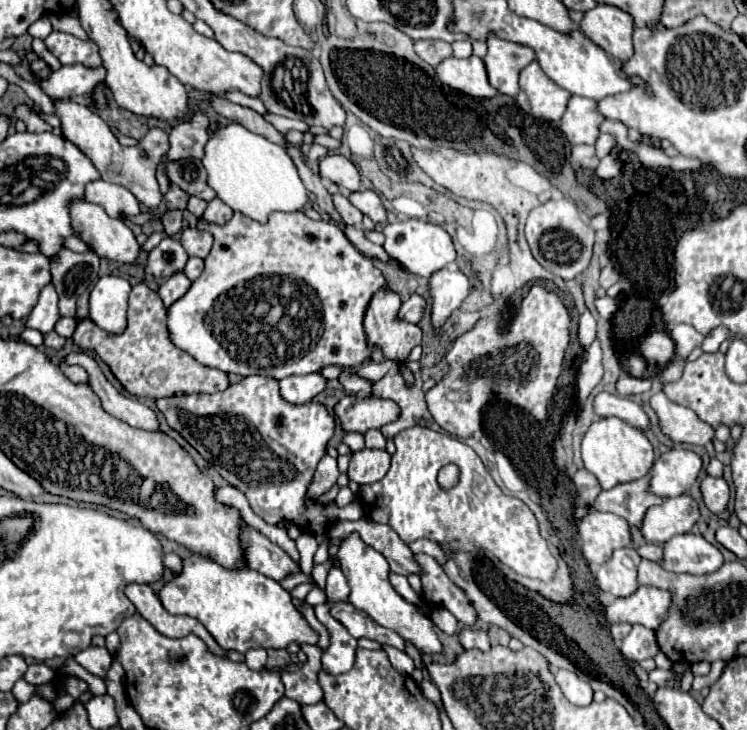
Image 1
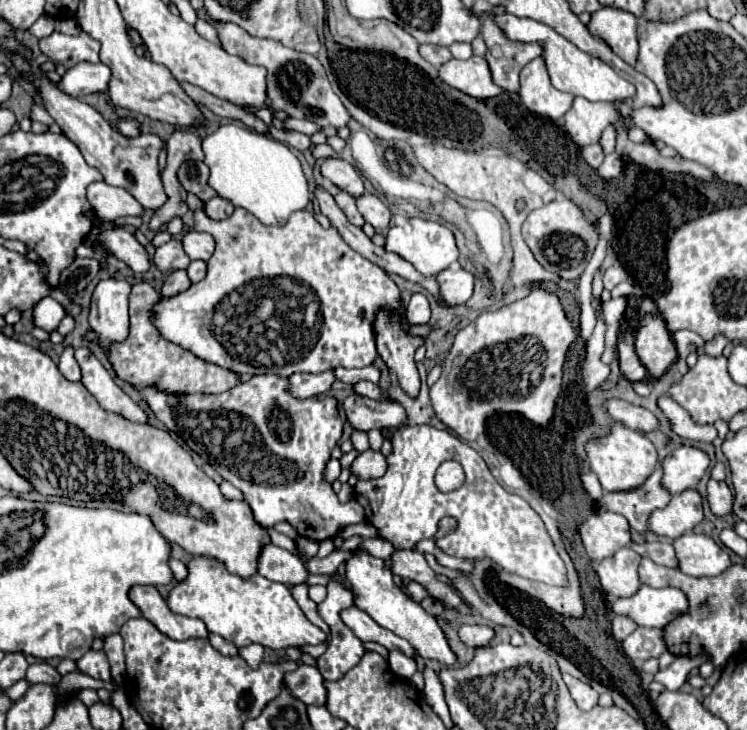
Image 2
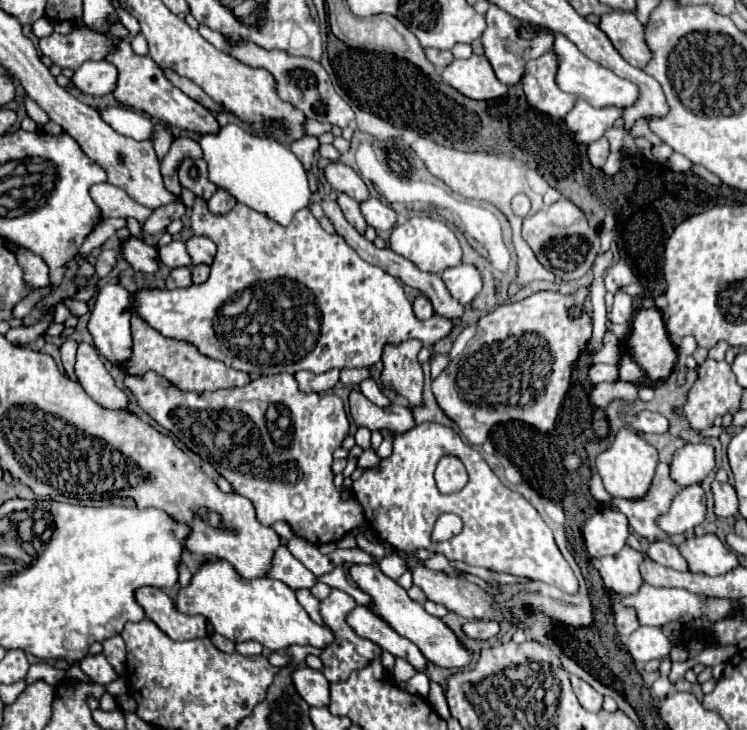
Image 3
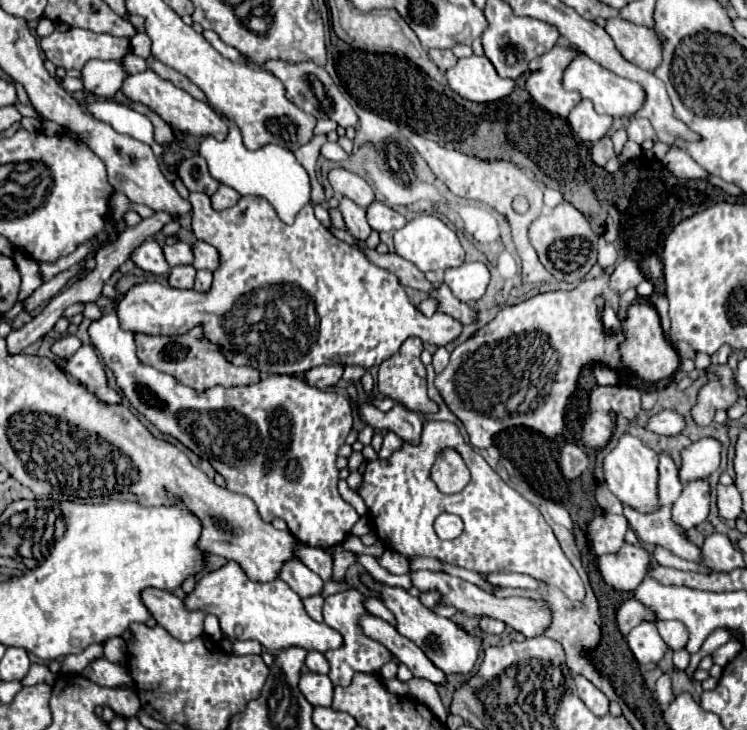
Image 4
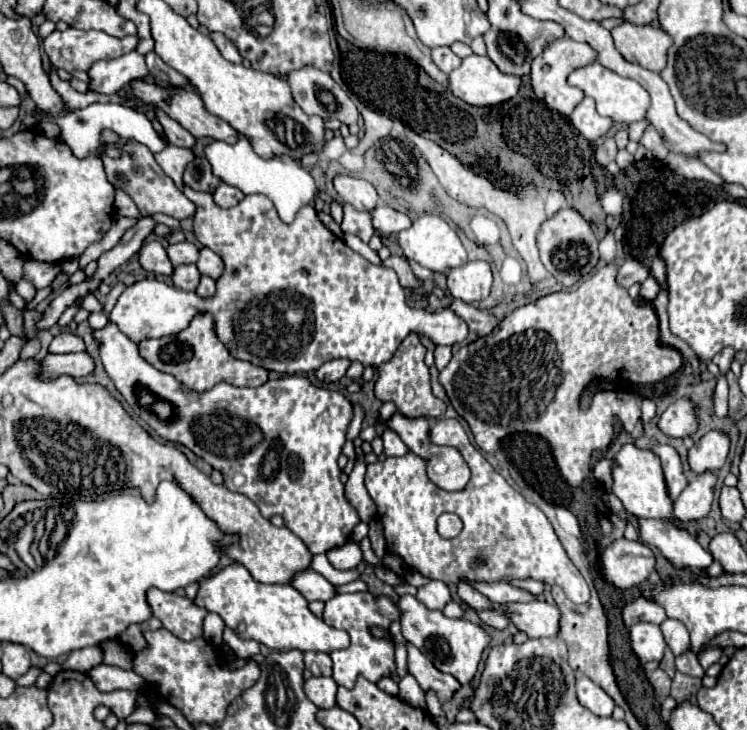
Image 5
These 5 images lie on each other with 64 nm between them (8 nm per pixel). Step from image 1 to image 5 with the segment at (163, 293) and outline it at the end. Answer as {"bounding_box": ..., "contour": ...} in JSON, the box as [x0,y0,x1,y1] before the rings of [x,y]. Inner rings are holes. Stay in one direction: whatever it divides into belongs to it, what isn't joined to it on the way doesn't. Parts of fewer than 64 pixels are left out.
{"bounding_box":[170,264,200,290],"contour":[[[186,264],[186,266],[176,266],[170,278],[172,278],[174,286],[178,286],[182,290],[196,290],[200,272],[198,272],[196,264]]]}

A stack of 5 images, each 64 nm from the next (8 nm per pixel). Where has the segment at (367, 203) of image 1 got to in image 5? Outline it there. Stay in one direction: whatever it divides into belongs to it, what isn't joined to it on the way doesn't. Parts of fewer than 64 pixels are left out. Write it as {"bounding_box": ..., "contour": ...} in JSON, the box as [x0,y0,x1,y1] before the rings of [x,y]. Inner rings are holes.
{"bounding_box":[372,204,410,234],"contour":[[[378,204],[372,212],[372,224],[376,230],[384,232],[384,234],[390,234],[390,232],[400,232],[400,230],[406,230],[410,228],[410,218],[386,204]]]}

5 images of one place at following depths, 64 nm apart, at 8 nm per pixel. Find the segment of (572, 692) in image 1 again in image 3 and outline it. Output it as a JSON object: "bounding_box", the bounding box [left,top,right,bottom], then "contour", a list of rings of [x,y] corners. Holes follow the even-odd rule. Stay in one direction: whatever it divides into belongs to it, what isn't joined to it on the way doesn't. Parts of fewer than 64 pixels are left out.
{"bounding_box":[570,676,602,712],"contour":[[[570,676],[570,684],[578,696],[578,702],[582,704],[584,710],[590,710],[590,712],[598,712],[602,708],[602,694],[598,694],[590,684],[586,684],[584,680],[576,678],[576,676]]]}

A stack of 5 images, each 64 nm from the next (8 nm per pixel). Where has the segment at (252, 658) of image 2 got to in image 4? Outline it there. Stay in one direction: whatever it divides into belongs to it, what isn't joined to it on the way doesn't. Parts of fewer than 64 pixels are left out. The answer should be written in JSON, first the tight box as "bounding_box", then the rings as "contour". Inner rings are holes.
{"bounding_box":[232,640,262,656],"contour":[[[234,640],[232,650],[234,650],[234,654],[238,654],[238,656],[248,656],[248,654],[260,654],[262,646],[260,646],[258,642],[254,642],[254,640],[246,640],[246,642]]]}

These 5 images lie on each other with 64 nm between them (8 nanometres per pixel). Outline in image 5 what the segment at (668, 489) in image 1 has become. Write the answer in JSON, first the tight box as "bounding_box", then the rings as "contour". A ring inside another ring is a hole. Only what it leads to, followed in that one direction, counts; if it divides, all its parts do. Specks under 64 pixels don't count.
{"bounding_box":[688,430,728,474],"contour":[[[720,430],[704,434],[688,450],[688,466],[694,474],[716,472],[728,456],[728,436]]]}

